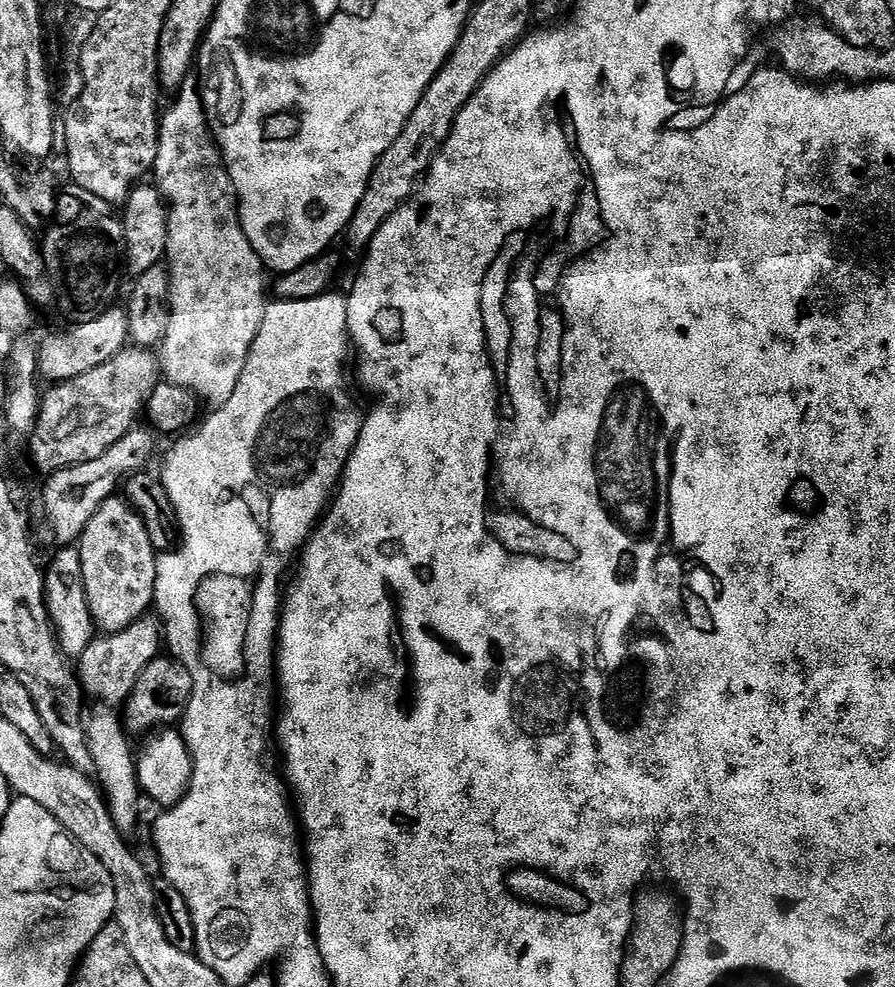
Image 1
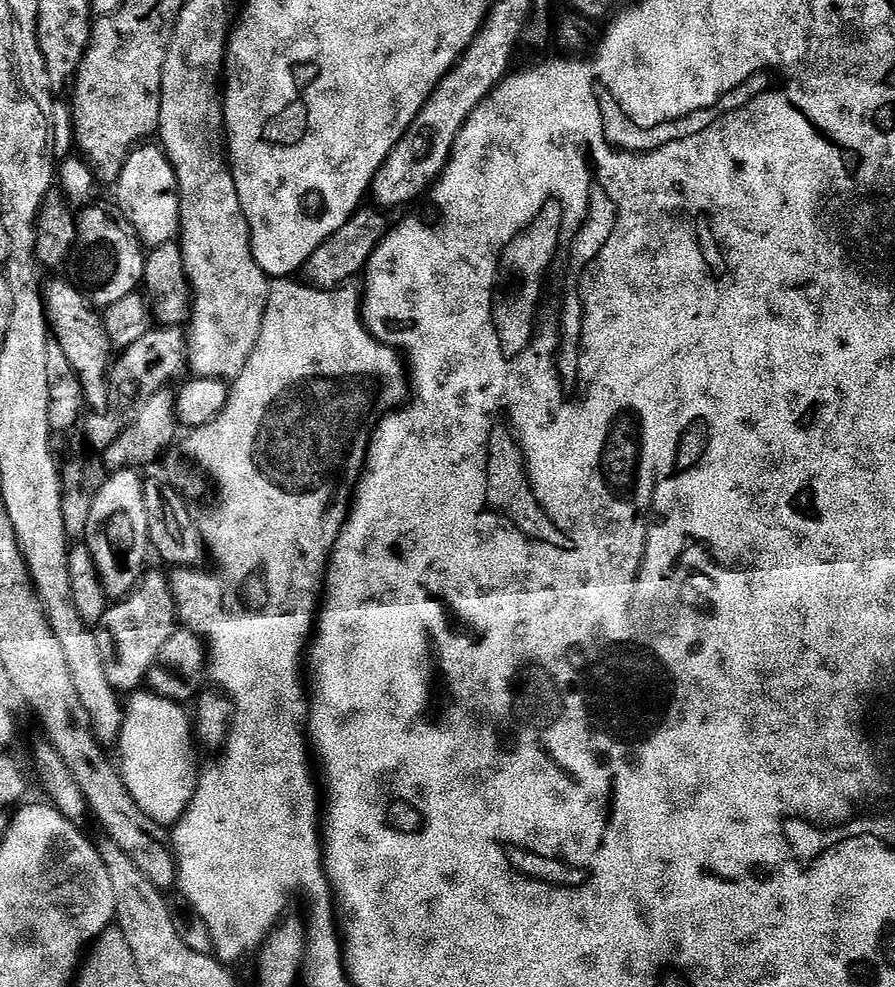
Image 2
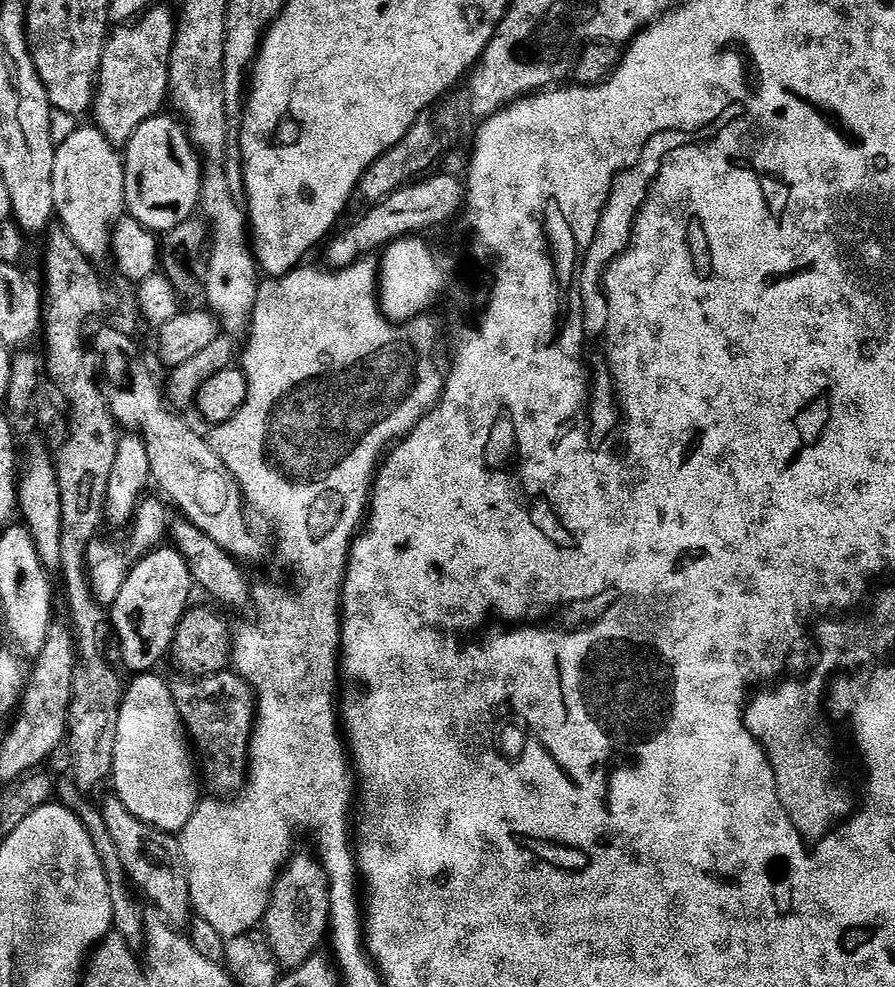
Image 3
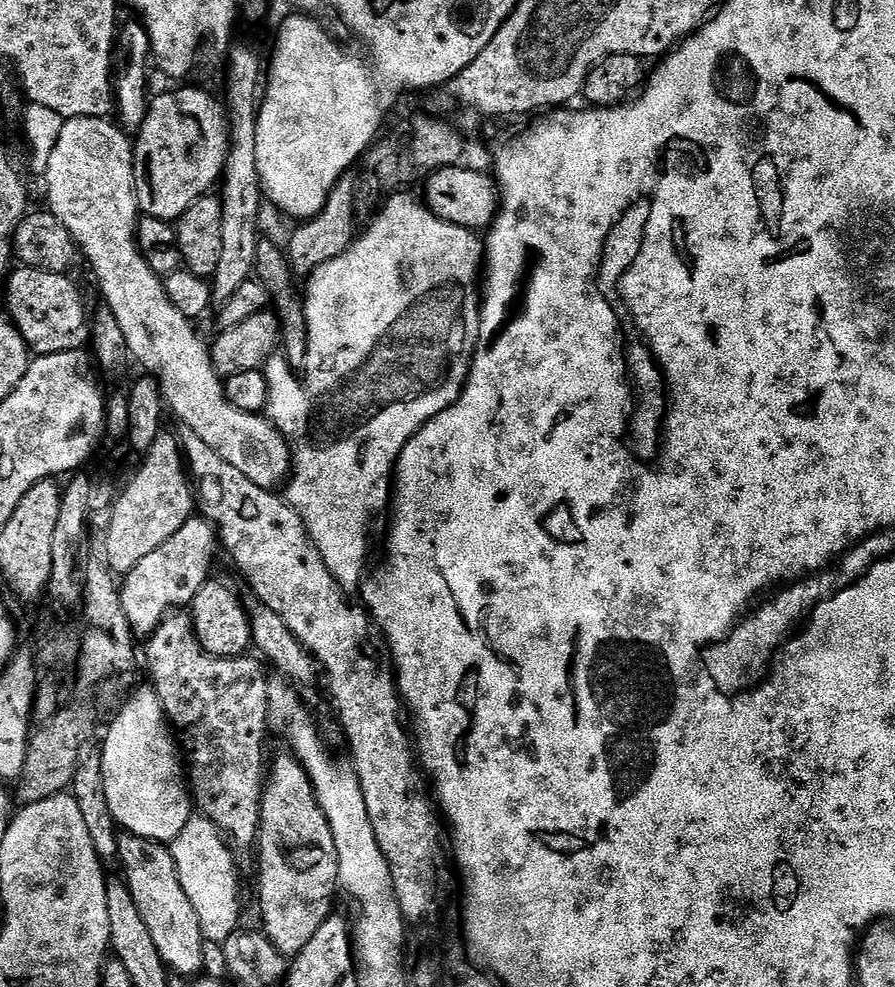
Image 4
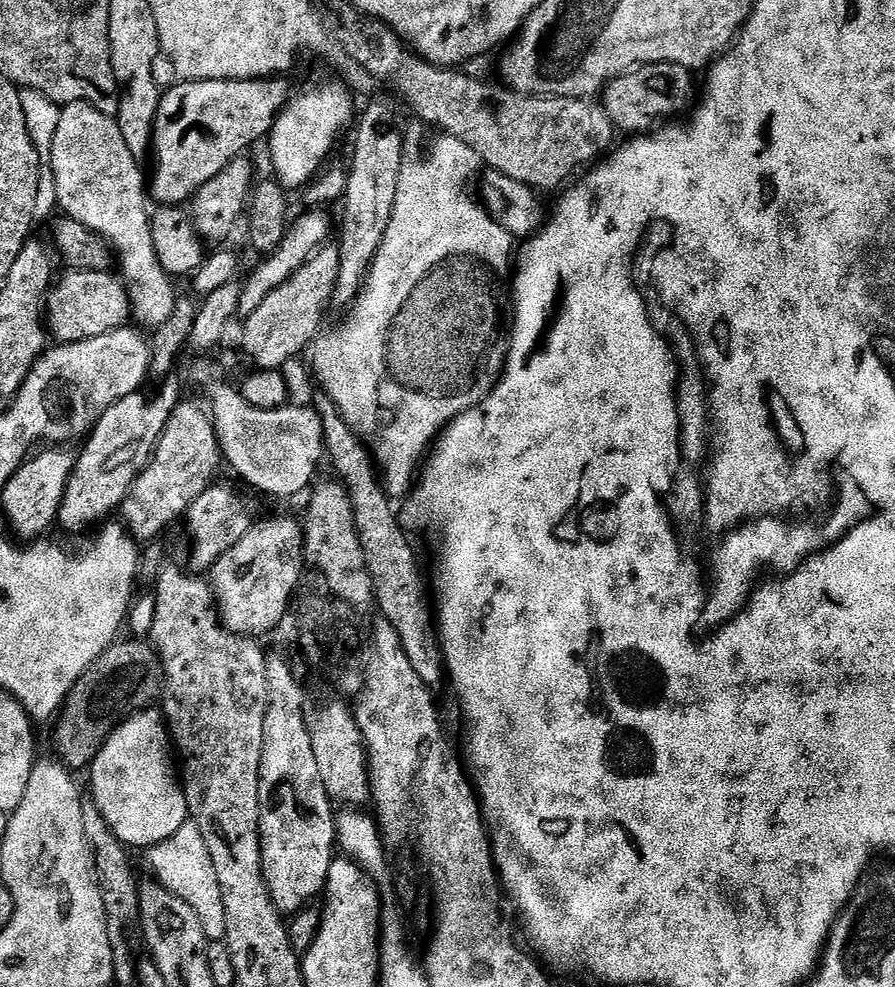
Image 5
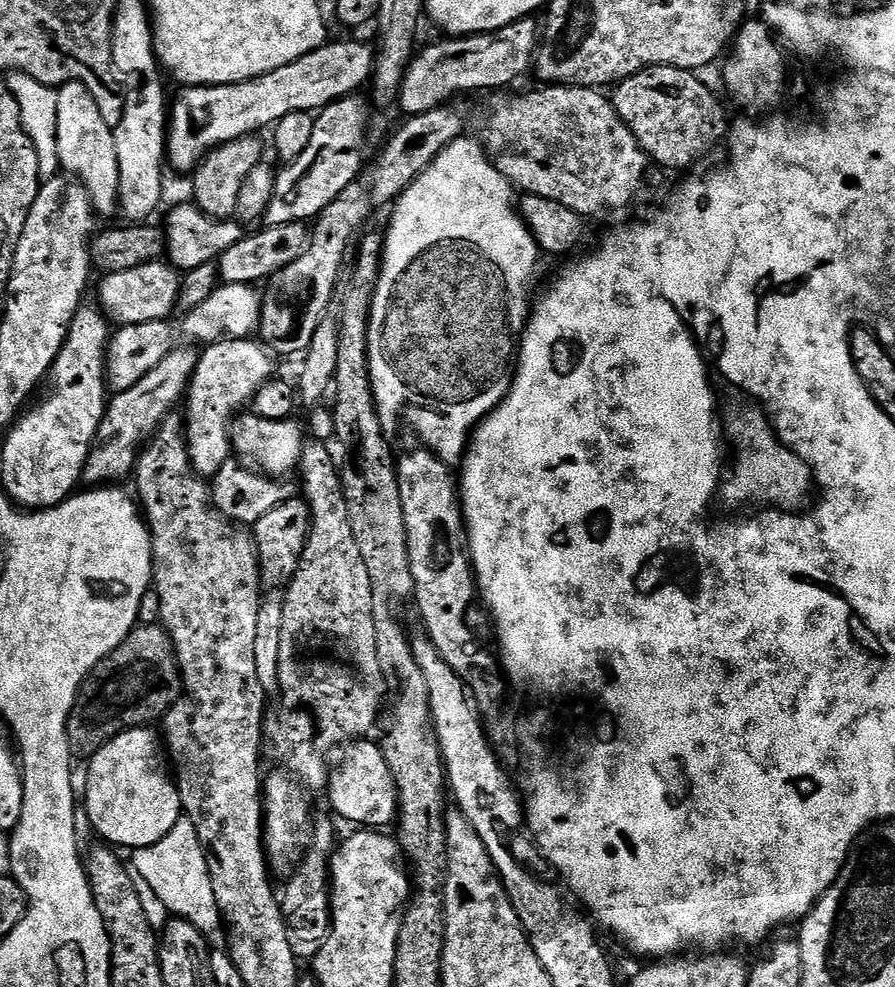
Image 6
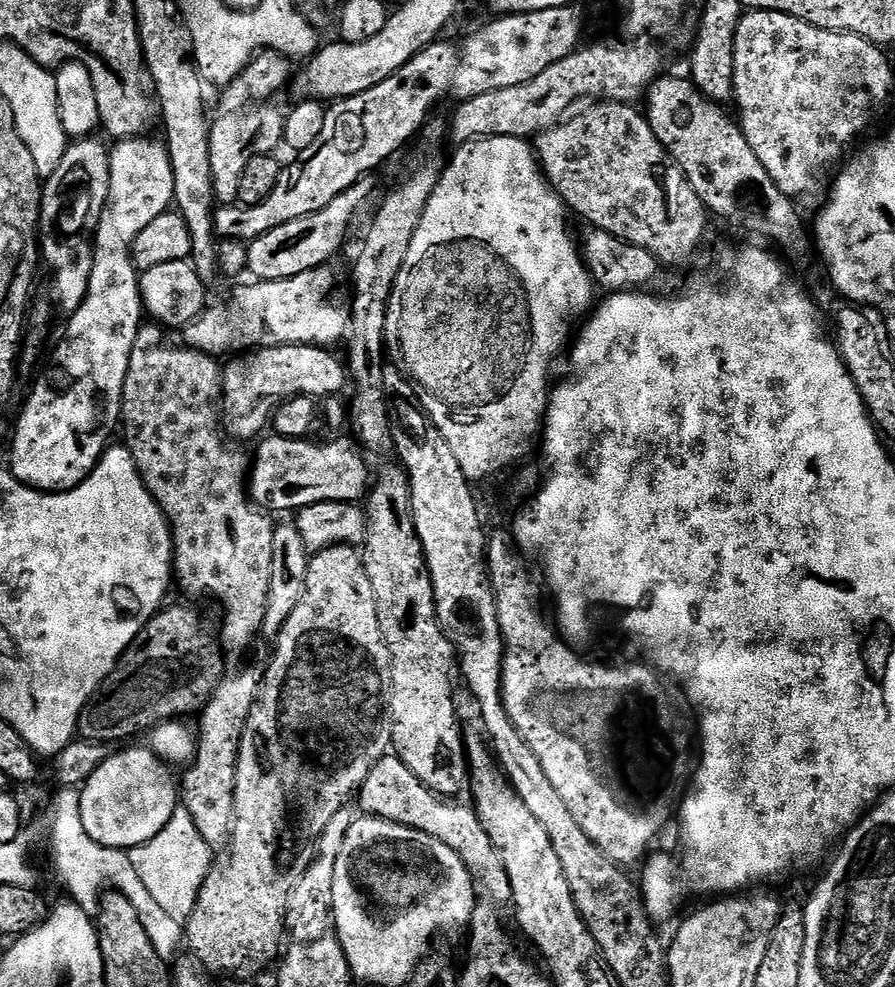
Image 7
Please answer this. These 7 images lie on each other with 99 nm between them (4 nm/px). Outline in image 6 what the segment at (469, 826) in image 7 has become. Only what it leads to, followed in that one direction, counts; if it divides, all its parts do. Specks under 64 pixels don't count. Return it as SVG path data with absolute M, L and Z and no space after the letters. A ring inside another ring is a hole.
M365 738L355 741L344 754L344 761L331 769L326 789L326 797L332 803L333 810L342 819L356 824L352 826L364 830L387 829L387 824L397 819L398 801L396 783L390 774L383 747L377 741L375 744L372 738Z

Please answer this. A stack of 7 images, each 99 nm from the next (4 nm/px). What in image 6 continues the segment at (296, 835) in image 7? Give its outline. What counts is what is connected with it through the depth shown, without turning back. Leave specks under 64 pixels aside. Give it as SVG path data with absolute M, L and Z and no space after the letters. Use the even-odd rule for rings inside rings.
M305 443L301 463L304 470L302 496L312 511L312 523L304 555L300 557L300 567L287 585L284 596L278 681L280 705L273 716L271 713L265 719L264 739L267 751L269 748L273 758L280 763L277 765L299 780L309 793L315 794L323 793L328 787L328 759L332 751L365 739L371 733L368 731L375 726L384 695L388 692L389 677L384 663L378 658L376 597L372 595L370 570L366 570L362 550L358 550L358 538L354 538L354 526L350 524L342 472L336 469L332 452L324 444Z

